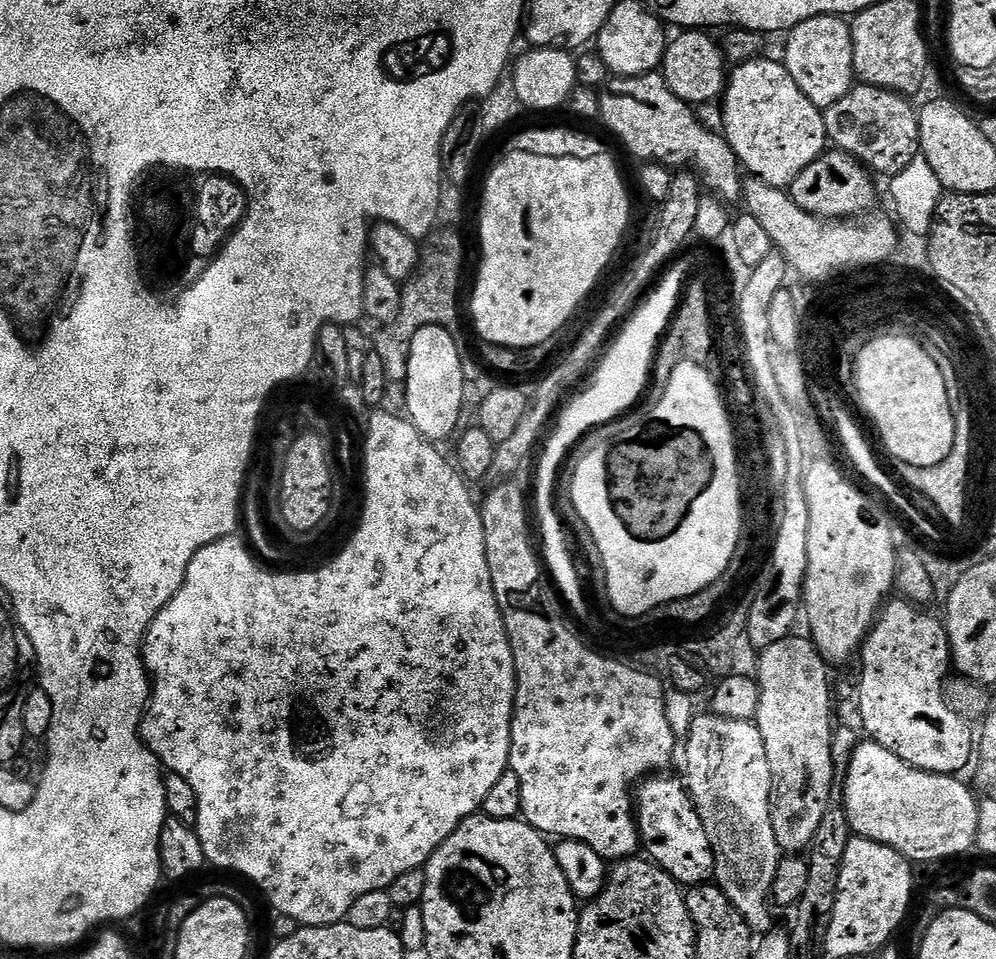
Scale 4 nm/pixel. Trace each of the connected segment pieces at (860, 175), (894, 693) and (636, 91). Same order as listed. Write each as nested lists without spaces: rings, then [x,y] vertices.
[[[839,150],[824,153],[789,185],[788,193],[802,210],[820,219],[855,219],[873,213],[878,202],[875,179],[853,156]]]
[[[892,598],[885,603],[862,645],[864,677],[860,680],[859,723],[875,743],[902,758],[911,768],[939,776],[956,776],[973,763],[974,732],[968,729],[969,721],[958,718],[944,701],[944,681],[949,679],[953,667],[952,647],[943,619],[930,613],[905,598]]]
[[[663,75],[625,76],[609,79],[600,92],[599,119],[640,159],[640,162],[663,164],[669,170],[694,166],[703,187],[725,202],[739,201],[744,194],[745,177],[740,159],[719,131],[711,132],[700,124],[693,105],[678,98]]]

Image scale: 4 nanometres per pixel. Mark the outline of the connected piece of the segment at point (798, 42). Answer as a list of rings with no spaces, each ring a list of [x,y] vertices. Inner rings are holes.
[[[815,16],[787,33],[788,45],[784,48],[784,69],[798,82],[798,90],[814,102],[818,109],[834,106],[854,87],[854,42],[852,25],[838,16]]]

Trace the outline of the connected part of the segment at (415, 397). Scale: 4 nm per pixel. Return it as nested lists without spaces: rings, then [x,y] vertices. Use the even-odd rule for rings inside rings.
[[[441,324],[422,326],[422,330],[418,330],[410,342],[410,366],[406,374],[406,416],[424,437],[433,442],[451,441],[461,427],[460,415],[464,412],[466,383],[463,378],[464,356],[456,343],[457,337],[450,335]]]

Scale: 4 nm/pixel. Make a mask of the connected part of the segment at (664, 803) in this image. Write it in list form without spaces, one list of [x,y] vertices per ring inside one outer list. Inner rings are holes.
[[[664,774],[653,775],[645,779],[634,792],[634,811],[643,851],[663,872],[669,872],[677,884],[707,884],[716,874],[716,859],[710,838],[702,826],[702,818],[692,797],[682,791],[681,781],[679,784],[666,777]]]

